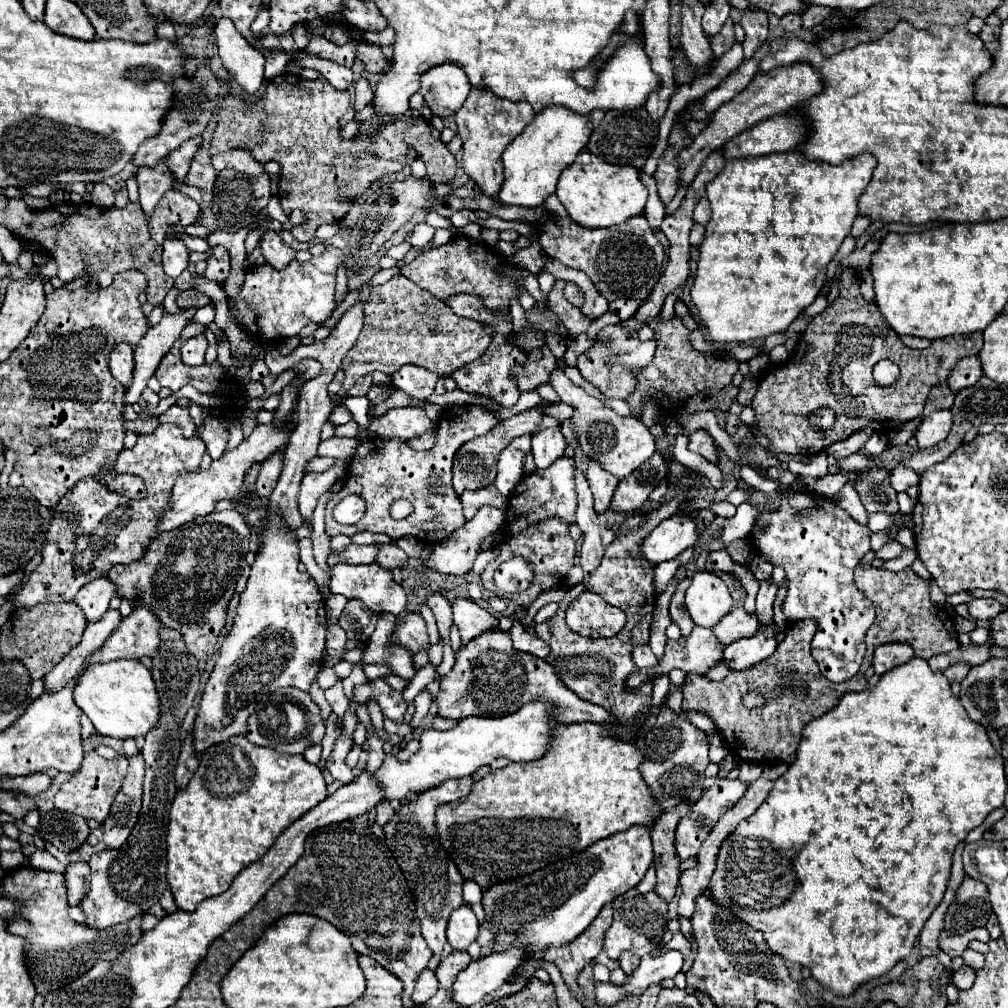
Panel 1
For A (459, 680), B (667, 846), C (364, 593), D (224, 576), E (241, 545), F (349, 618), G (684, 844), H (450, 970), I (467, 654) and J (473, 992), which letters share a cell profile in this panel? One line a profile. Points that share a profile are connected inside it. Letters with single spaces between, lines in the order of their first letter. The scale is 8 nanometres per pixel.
A I
B
C
D E
F
G
H
J

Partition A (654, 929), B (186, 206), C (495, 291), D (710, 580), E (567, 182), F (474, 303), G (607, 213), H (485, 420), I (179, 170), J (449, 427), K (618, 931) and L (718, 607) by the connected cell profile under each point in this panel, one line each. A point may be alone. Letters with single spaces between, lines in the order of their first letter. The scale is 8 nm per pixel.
A K
B
C
D L
E G
F
H J
I

